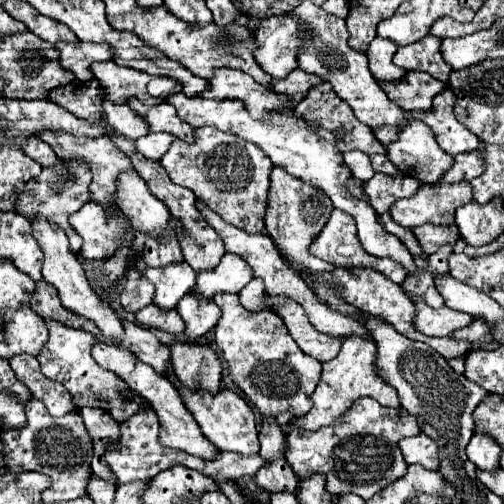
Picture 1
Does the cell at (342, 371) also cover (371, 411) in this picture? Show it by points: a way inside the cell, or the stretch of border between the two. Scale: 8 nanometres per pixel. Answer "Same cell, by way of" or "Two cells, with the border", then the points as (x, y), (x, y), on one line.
Two cells, with the border (317, 430), (321, 430), (326, 426), (330, 427), (341, 424), (346, 412), (360, 398), (374, 398), (382, 406), (390, 408), (401, 407)

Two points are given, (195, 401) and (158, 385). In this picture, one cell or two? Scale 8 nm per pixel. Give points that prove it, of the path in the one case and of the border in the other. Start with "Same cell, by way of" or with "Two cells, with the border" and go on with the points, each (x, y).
Two cells, with the border (166, 375), (180, 393), (186, 408), (194, 415), (204, 436), (221, 452)

